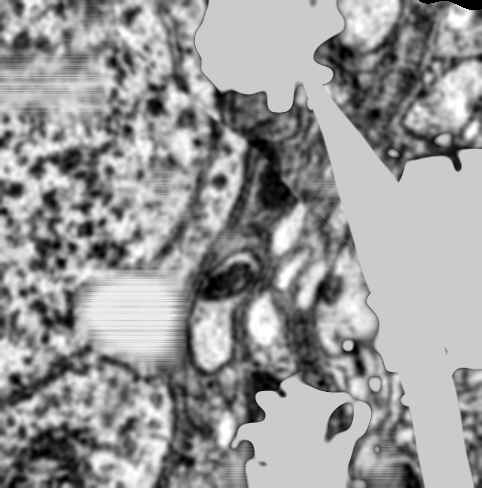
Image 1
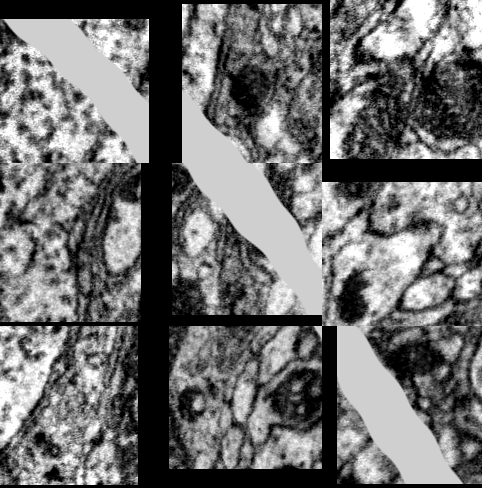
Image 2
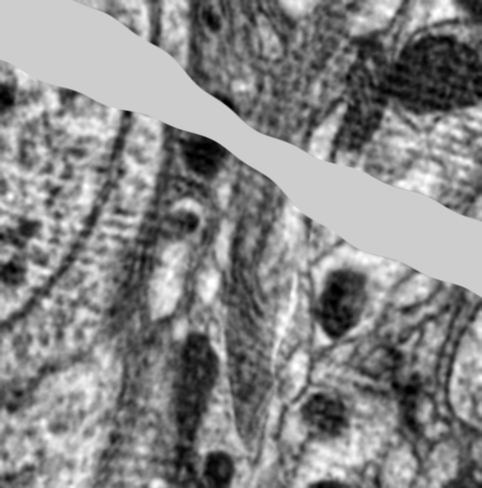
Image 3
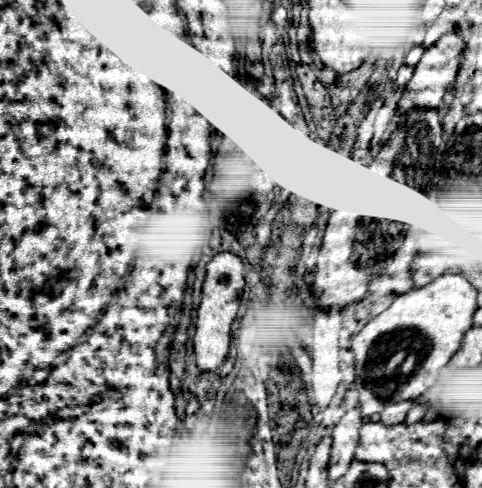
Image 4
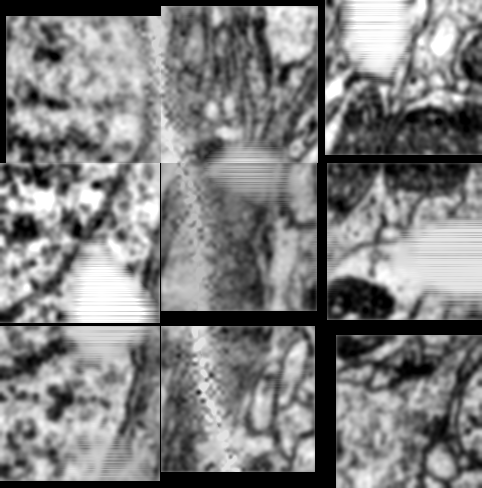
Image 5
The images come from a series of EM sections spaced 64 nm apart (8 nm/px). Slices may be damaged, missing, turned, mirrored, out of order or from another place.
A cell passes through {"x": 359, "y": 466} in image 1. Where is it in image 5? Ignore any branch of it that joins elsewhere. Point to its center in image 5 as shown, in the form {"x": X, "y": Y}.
{"x": 294, "y": 364}

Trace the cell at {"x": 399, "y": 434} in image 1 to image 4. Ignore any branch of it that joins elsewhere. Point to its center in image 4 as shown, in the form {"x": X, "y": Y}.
{"x": 393, "y": 415}

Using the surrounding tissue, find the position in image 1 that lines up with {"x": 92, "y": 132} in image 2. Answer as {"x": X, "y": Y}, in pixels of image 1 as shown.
{"x": 183, "y": 205}

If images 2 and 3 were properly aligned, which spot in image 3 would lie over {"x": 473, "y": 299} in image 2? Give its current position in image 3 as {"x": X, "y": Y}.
{"x": 456, "y": 293}

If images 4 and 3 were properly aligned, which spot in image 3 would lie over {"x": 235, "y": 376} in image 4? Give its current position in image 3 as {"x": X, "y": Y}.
{"x": 198, "y": 323}

